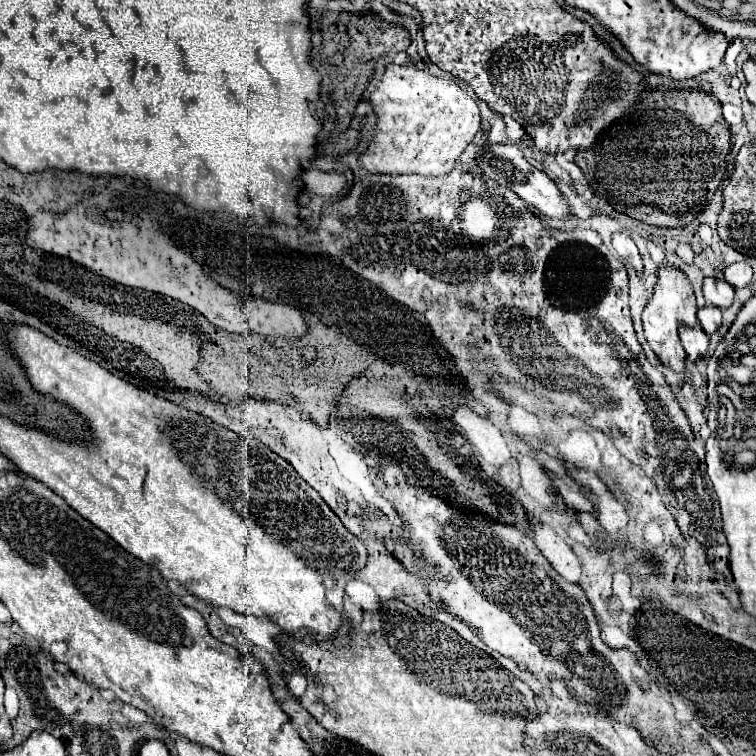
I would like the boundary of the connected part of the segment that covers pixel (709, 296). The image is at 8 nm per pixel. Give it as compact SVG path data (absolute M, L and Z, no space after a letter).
M704 278L702 292L704 292L704 298L708 304L714 304L722 310L728 308L734 300L734 288L718 278Z

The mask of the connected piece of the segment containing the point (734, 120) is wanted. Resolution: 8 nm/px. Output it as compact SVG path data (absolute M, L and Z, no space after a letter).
M724 104L724 106L722 106L722 116L724 116L726 126L730 126L730 128L742 124L742 110L740 110L740 106Z

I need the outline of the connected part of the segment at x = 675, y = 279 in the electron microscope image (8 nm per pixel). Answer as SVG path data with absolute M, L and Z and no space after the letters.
M664 262L658 270L658 280L656 280L656 286L654 286L654 294L652 294L648 306L642 312L642 324L644 324L644 336L650 344L650 348L656 352L660 362L664 366L670 366L672 370L684 370L684 362L686 362L684 348L678 340L678 324L680 322L698 324L694 290L690 286L690 280L686 278L686 274L680 268Z

